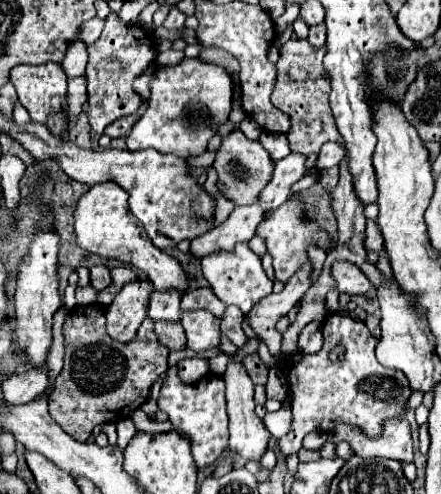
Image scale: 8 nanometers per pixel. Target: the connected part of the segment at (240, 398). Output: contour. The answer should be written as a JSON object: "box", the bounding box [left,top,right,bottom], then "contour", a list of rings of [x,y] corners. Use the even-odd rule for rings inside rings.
{"box":[223,361,269,461],"contour":[[[229,361],[227,371],[223,375],[225,387],[227,387],[227,415],[229,415],[229,451],[253,461],[259,461],[267,449],[269,441],[269,431],[263,427],[263,421],[255,415],[255,401],[253,401],[253,389],[255,385],[251,383],[245,367],[241,361]]]}

